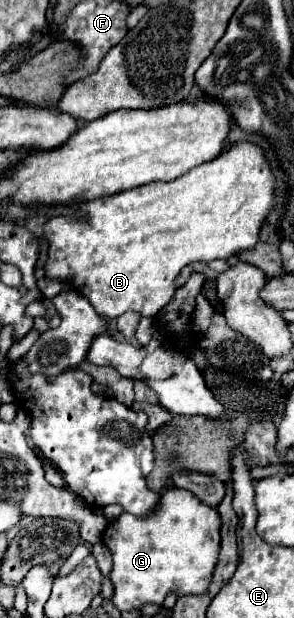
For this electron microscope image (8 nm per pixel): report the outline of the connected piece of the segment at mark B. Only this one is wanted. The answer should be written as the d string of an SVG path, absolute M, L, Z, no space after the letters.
M237 141L229 151L221 151L215 159L197 165L195 169L191 169L189 173L181 175L175 181L169 183L149 183L145 187L137 187L131 191L121 191L115 193L111 197L105 197L103 201L87 201L83 203L83 209L79 209L81 213L87 213L83 219L81 217L65 217L65 215L57 215L51 217L45 225L43 225L43 239L49 243L49 251L47 251L47 261L45 261L45 277L49 279L61 279L67 281L71 287L75 287L83 297L87 297L91 301L91 305L95 307L99 317L107 317L107 319L117 319L119 315L127 313L127 311L135 311L141 317L155 317L171 299L175 293L175 279L179 275L179 271L185 265L191 263L209 263L215 259L231 259L237 257L241 251L253 249L253 245L257 245L259 235L261 235L261 225L269 219L271 211L275 207L275 175L271 171L271 167L267 165L267 157L263 153L263 149L255 143L249 141Z

